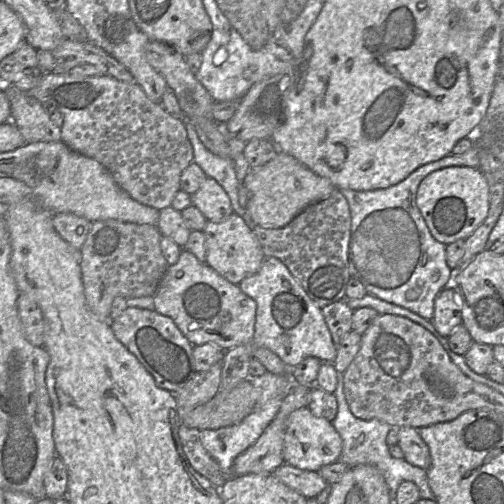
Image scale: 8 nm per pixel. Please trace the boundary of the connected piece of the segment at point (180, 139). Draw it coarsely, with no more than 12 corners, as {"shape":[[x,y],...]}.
{"shape":[[44,73],[25,94],[132,199],[172,205],[185,120],[136,82]]}

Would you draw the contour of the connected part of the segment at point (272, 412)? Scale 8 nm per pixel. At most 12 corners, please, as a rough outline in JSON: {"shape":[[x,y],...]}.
{"shape":[[269,371],[248,377],[259,391],[240,423],[202,430],[203,447],[226,478],[256,443],[295,384]]}

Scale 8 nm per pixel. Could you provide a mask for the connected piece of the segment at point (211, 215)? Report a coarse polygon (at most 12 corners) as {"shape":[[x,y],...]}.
{"shape":[[212,178],[191,195],[208,221],[234,213],[229,196]]}

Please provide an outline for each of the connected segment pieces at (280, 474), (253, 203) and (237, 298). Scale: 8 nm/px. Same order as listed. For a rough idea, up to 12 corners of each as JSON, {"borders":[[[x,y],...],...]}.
{"borders":[[[285,462],[272,474],[307,499],[328,485],[318,472]],[[281,150],[242,184],[249,220],[282,228],[339,190]],[[182,249],[154,295],[194,346],[250,344],[256,302]]]}

